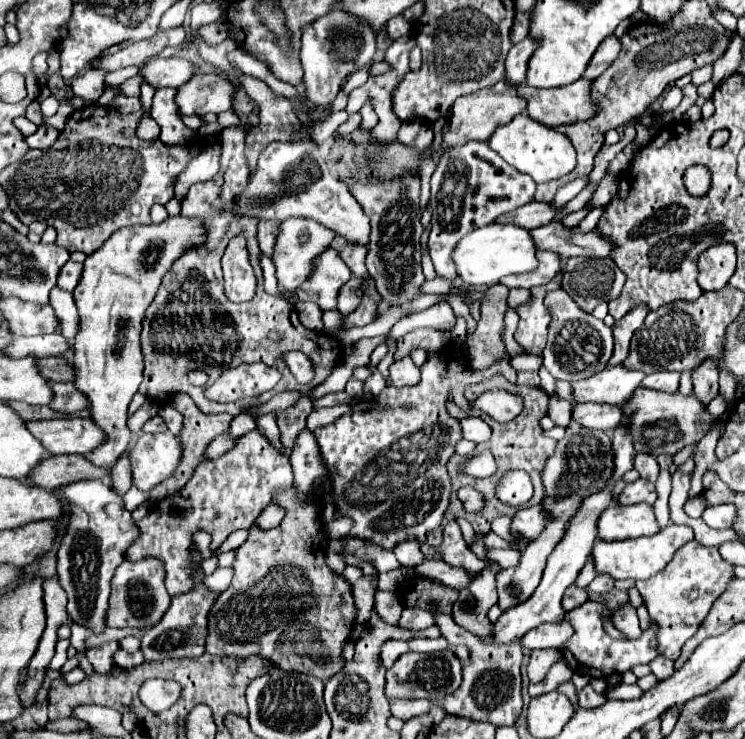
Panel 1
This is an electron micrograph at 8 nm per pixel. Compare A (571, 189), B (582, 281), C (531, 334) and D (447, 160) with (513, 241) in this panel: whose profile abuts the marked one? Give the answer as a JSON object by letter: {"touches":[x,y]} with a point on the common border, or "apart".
{"A":"apart","B":"apart","C":"apart","D":{"touches":[460,240]}}

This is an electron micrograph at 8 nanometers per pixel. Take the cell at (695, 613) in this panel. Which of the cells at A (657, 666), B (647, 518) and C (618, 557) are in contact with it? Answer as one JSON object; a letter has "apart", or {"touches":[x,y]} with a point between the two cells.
{"A":{"touches":[668,657]},"B":"apart","C":{"touches":[667,563]}}

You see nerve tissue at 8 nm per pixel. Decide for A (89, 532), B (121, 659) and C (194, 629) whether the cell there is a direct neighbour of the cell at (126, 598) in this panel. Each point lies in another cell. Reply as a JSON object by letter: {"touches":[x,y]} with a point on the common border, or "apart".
{"A":{"touches":[110,592]},"B":"apart","C":{"touches":[161,617]}}

